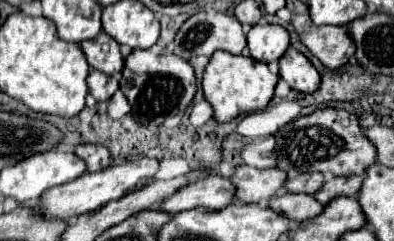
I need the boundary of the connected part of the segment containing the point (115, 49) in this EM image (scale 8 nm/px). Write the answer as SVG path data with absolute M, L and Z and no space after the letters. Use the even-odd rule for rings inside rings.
M100 32L96 38L84 40L80 46L82 46L82 52L84 52L88 64L94 70L100 70L100 72L112 76L124 68L124 58L120 54L120 46L108 34Z

